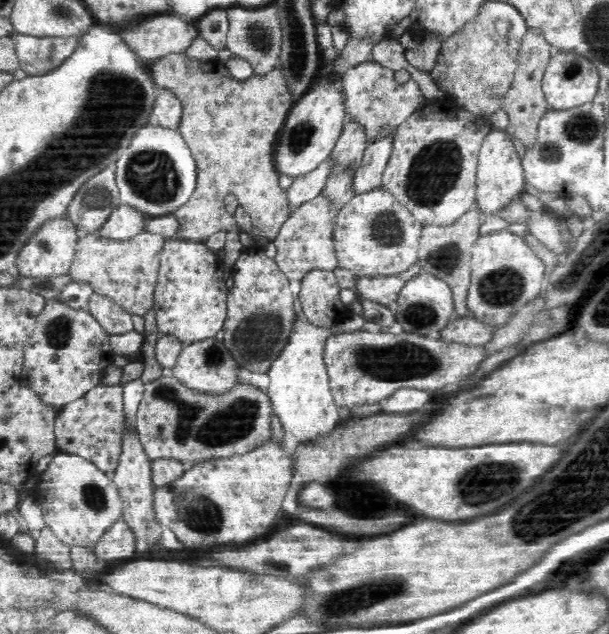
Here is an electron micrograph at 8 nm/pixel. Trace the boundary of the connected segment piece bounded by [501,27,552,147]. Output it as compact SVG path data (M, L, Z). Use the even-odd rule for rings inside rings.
M529 27L527 33L523 36L518 53L518 66L511 82L511 87L503 96L502 110L509 116L509 124L514 128L514 134L525 147L532 147L536 142L538 134L538 124L549 112L550 108L546 103L546 97L542 90L542 78L552 52L550 52L552 45L546 41L541 30Z

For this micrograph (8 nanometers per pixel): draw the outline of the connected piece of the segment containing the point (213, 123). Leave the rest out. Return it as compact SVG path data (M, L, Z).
M185 52L166 54L148 64L150 76L158 89L166 89L178 98L182 105L182 116L176 130L183 136L196 159L197 188L190 202L178 210L174 217L178 218L179 230L174 241L191 241L205 244L216 232L234 230L235 218L226 212L224 199L228 194L238 198L238 203L246 211L257 230L264 234L269 242L274 242L282 224L293 214L289 207L287 190L279 186L280 173L274 167L274 152L278 134L284 126L286 114L294 104L293 96L285 81L280 63L272 72L264 77L252 76L250 83L236 80L220 60L202 62L188 57Z

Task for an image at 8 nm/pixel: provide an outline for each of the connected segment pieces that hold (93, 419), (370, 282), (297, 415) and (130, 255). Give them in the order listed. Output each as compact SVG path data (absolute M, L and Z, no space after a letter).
M101 383L77 401L59 408L54 420L57 451L84 458L111 475L117 469L123 446L125 420L122 398L121 385L108 386Z
M418 262L410 266L409 270L390 277L366 277L356 276L356 298L367 298L370 301L388 305L397 300L401 294L402 286L405 286L414 276L420 274L422 268Z
M299 310L286 346L267 370L270 379L267 395L272 410L280 419L286 436L295 444L323 437L341 421L324 366L324 346L330 335L330 329L314 326Z
M145 230L129 240L116 241L89 234L77 243L76 255L69 273L72 280L88 282L94 293L114 299L126 311L139 316L153 309L154 288L158 283L160 254L165 250L166 238Z

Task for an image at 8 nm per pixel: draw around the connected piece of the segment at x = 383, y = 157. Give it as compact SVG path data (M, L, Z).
M390 133L368 144L360 168L356 170L354 176L352 189L355 196L383 187L382 176L392 154L392 140L393 135Z

